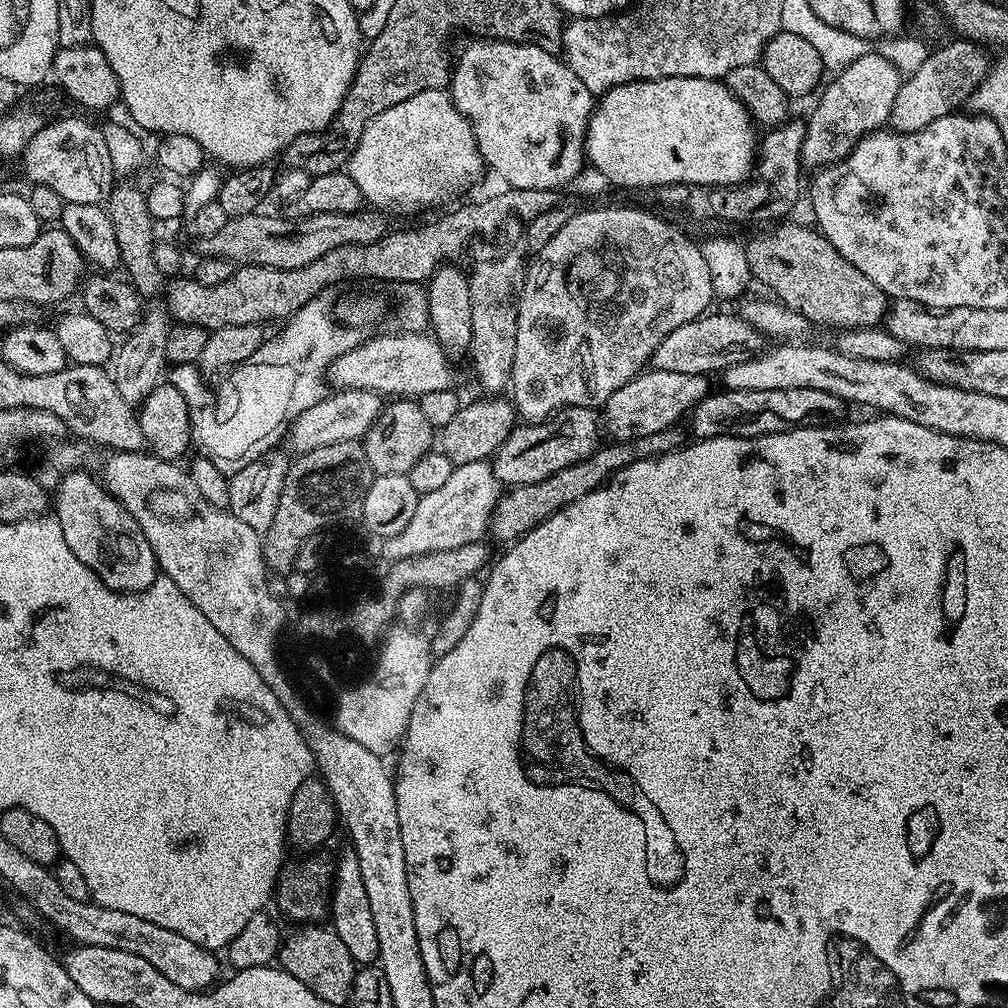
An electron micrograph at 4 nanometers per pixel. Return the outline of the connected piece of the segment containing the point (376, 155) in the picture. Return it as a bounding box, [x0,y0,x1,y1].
[346,88,485,212]

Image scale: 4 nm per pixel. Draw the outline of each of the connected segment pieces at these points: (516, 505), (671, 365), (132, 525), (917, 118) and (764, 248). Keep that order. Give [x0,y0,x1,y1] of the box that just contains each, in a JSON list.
[[490,426,686,542],[650,314,766,376],[54,471,158,592],[888,38,991,132],[745,224,890,330]]

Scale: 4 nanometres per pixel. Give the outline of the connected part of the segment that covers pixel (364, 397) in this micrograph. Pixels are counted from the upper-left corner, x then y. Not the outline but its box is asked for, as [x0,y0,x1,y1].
[288,388,385,454]

